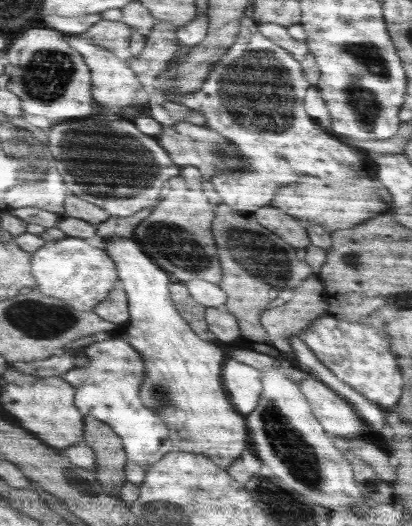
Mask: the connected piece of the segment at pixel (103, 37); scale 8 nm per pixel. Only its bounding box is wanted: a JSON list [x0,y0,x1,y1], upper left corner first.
[83,21,131,51]

